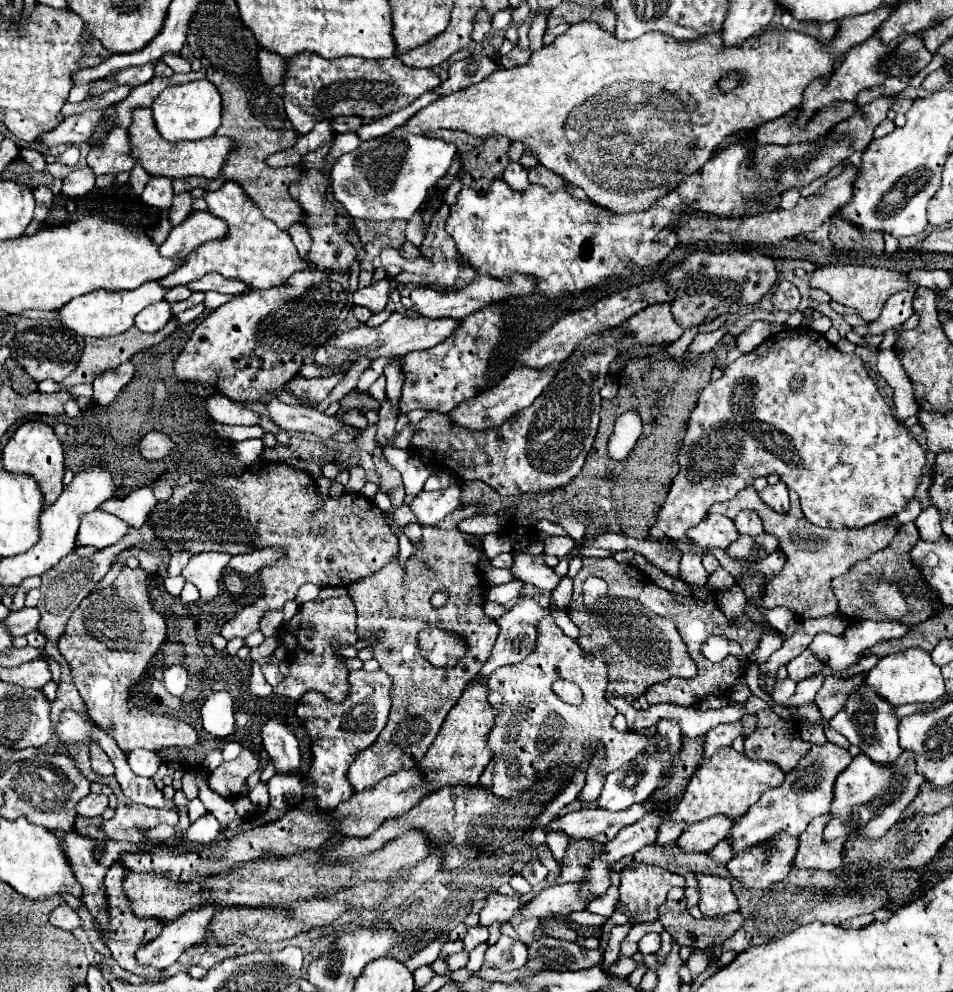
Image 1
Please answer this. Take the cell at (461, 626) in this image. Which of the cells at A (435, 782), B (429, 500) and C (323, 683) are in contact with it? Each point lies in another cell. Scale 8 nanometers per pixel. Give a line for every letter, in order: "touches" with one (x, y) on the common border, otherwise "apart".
A: touches (443, 722)
B: touches (441, 519)
C: touches (356, 614)

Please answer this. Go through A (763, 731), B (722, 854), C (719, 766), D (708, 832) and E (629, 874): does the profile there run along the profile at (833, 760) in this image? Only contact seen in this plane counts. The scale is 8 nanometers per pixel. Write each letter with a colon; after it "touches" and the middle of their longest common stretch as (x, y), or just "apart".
A: touches (798, 761)
B: touches (730, 847)
C: touches (761, 795)
D: touches (730, 829)
E: apart

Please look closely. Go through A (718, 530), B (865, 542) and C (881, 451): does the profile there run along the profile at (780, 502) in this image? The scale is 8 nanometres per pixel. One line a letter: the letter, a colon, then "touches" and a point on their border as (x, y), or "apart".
A: apart
B: touches (772, 508)
C: touches (785, 485)

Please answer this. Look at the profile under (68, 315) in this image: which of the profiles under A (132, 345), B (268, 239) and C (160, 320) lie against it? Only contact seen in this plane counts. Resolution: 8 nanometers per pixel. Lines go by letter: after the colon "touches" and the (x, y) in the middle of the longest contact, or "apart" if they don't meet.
A: touches (109, 335)
B: touches (164, 285)
C: touches (146, 307)

